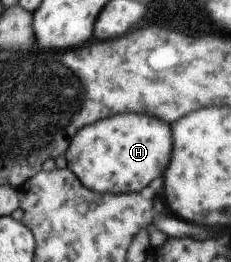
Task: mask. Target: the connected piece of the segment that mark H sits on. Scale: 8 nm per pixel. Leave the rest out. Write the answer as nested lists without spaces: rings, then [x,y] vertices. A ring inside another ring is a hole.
[[[118,114],[118,116],[110,116],[106,120],[100,120],[96,124],[82,128],[74,135],[65,156],[67,168],[86,188],[100,194],[120,194],[120,192],[140,192],[154,178],[162,176],[168,164],[170,152],[172,152],[172,132],[166,122],[146,116],[146,114],[144,116],[142,114]]]

